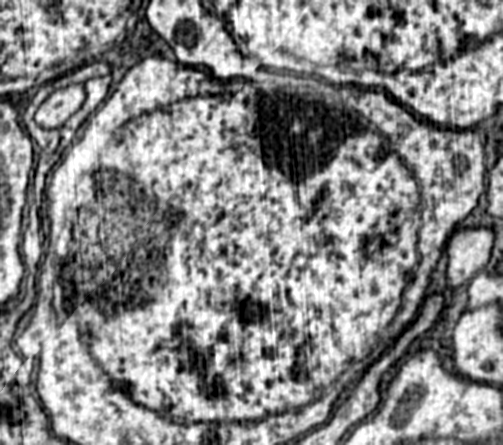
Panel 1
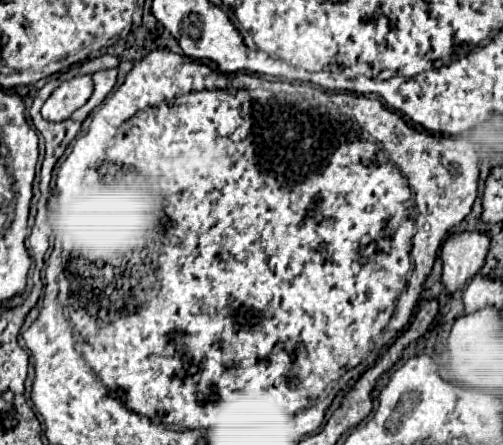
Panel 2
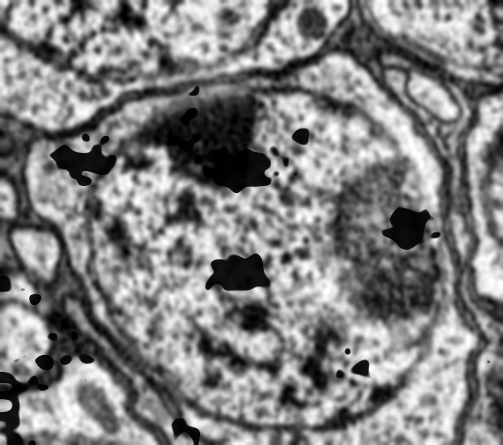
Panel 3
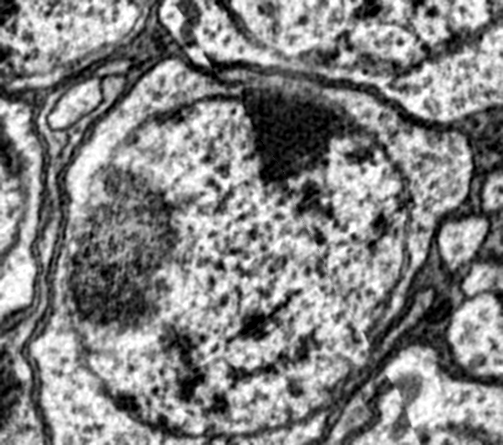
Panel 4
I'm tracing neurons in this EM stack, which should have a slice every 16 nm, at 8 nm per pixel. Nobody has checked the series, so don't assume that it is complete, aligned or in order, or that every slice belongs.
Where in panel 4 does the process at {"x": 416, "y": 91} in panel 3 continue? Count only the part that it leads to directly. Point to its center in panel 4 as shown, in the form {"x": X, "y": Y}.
{"x": 82, "y": 99}

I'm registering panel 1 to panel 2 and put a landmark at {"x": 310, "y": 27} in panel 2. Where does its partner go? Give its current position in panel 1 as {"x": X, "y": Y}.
{"x": 316, "y": 20}

